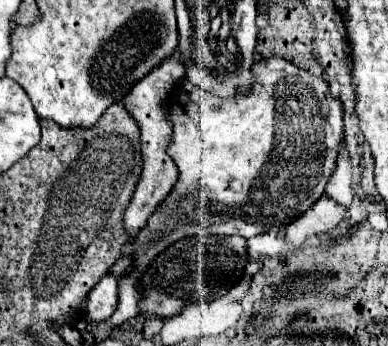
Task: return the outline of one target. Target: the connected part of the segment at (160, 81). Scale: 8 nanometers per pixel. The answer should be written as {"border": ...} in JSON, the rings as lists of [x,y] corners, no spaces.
{"border":[[[172,54],[166,60],[162,60],[162,64],[158,64],[158,68],[150,72],[150,76],[144,76],[144,80],[138,80],[138,84],[134,84],[134,88],[130,88],[130,92],[120,102],[130,114],[134,114],[134,120],[140,128],[140,144],[142,144],[142,176],[134,190],[132,202],[124,214],[126,230],[130,238],[138,234],[138,230],[146,224],[148,216],[156,210],[156,206],[166,198],[166,194],[178,180],[178,168],[174,168],[172,158],[166,154],[166,146],[170,144],[170,136],[172,136],[172,126],[166,120],[166,98],[170,88],[176,84],[176,78],[182,78],[182,76],[186,76],[186,68]]]}

